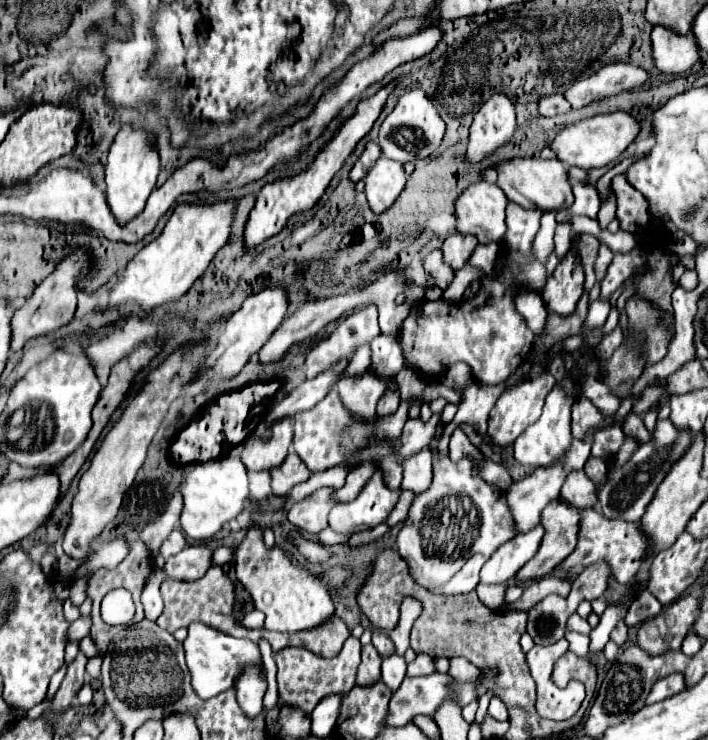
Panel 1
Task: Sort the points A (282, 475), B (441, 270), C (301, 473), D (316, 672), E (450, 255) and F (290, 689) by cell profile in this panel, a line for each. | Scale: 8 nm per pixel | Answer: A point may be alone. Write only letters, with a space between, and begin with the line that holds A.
A C
B
D F
E

